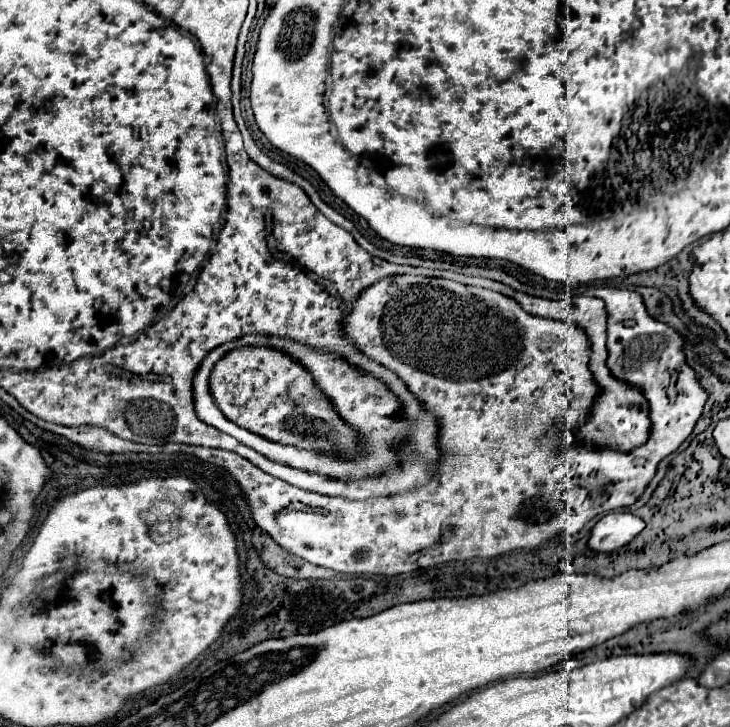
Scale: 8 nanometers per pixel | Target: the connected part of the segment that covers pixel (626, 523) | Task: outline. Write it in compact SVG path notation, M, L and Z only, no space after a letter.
M609 513L591 531L589 547L597 553L613 553L633 541L645 523L631 513Z

